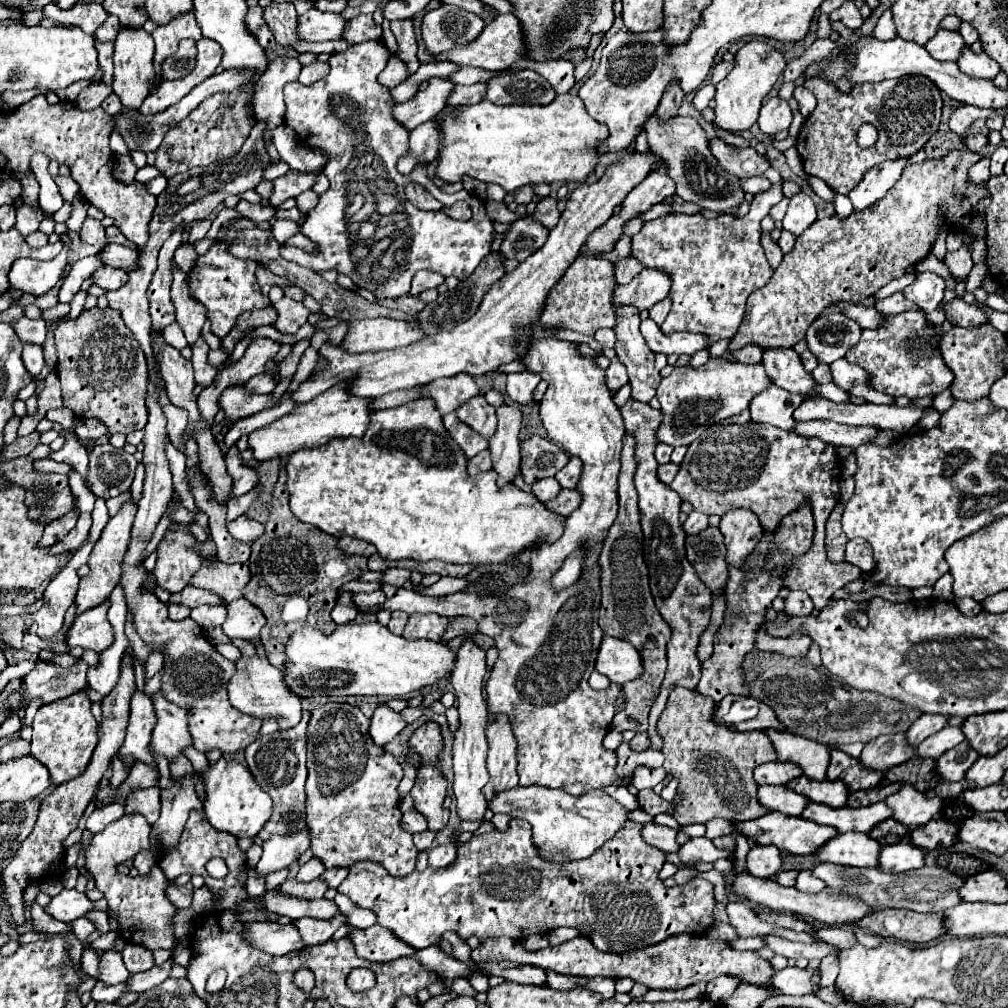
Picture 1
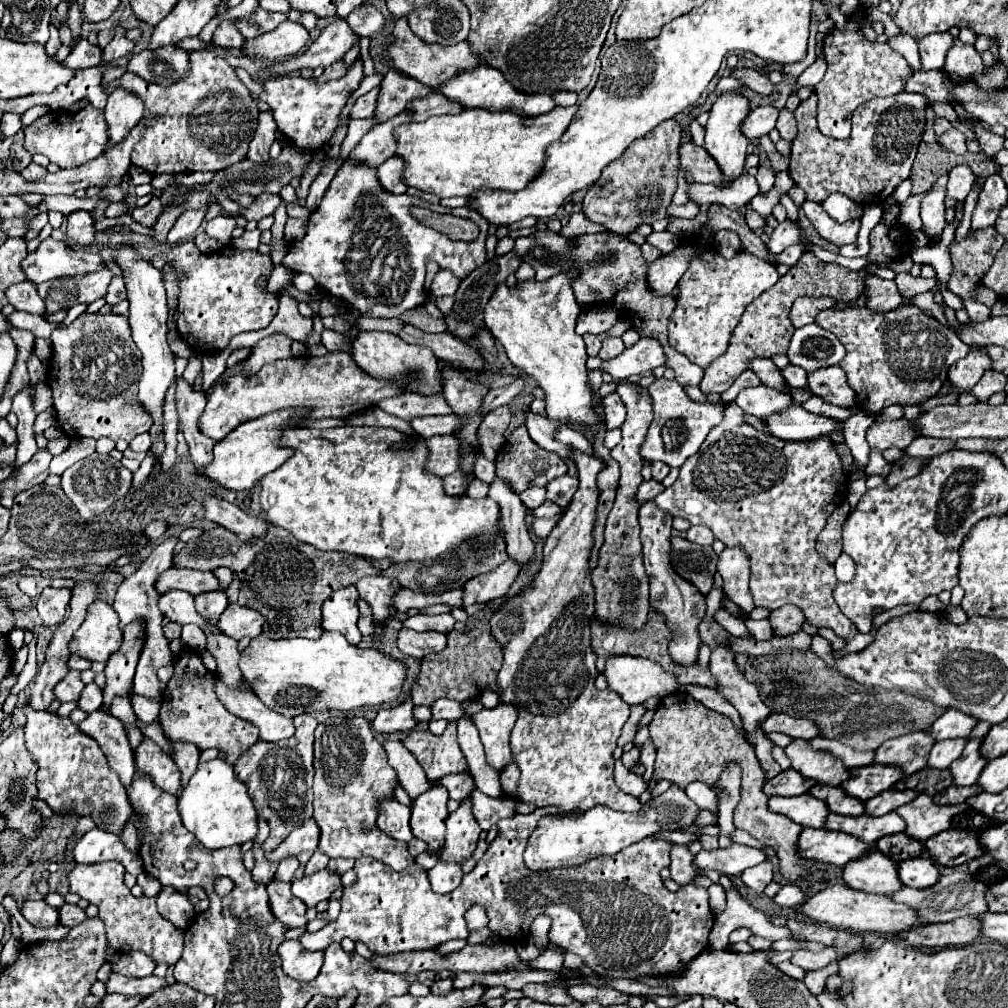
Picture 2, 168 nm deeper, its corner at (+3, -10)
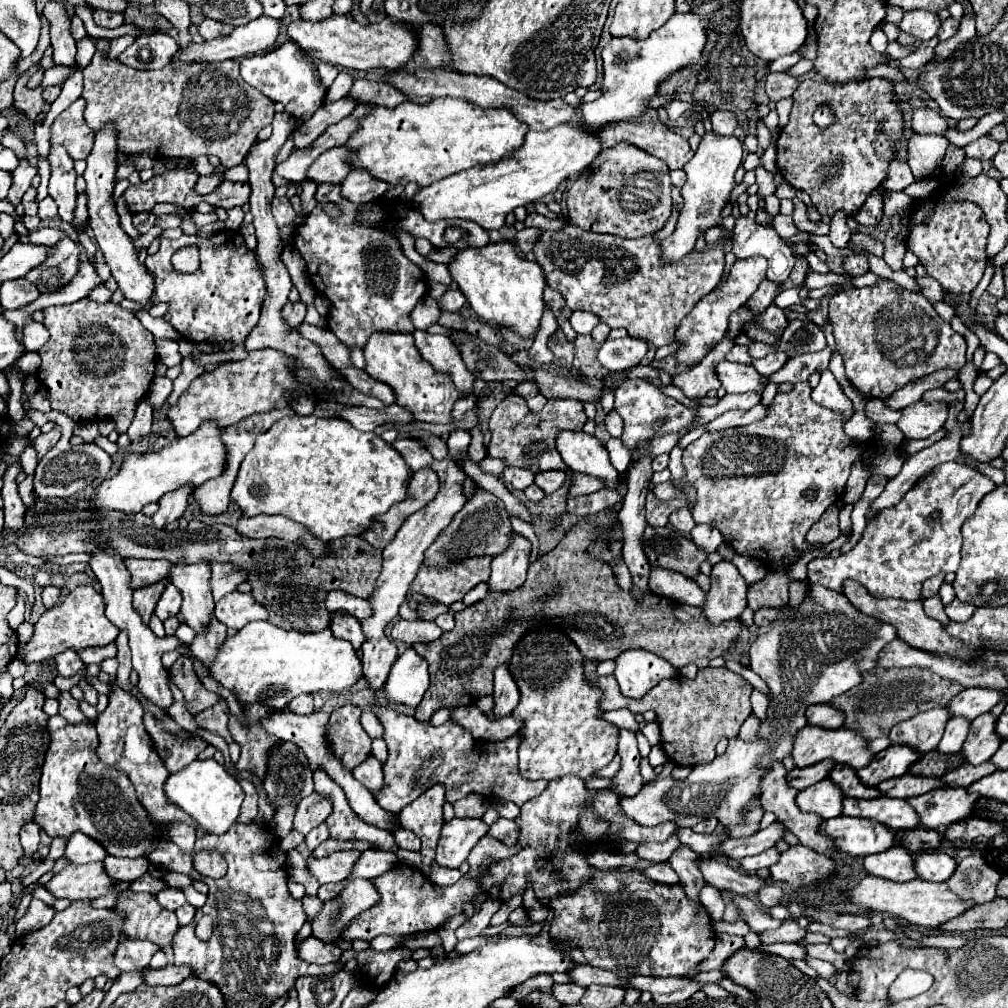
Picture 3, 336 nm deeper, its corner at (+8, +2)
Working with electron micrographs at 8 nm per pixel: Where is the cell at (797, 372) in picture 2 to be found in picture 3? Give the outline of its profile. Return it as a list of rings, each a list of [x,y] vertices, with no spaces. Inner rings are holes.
[[[773,353],[773,355],[767,355],[767,357],[763,357],[763,359],[753,361],[753,367],[755,367],[757,371],[761,371],[763,375],[771,375],[771,373],[775,373],[777,369],[781,369],[781,367],[785,365],[785,361],[787,361],[787,355],[783,355],[783,353]]]

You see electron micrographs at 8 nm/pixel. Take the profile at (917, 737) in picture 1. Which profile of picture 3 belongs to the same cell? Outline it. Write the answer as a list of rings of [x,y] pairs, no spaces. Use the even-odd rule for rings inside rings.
[[[963,689],[959,695],[951,699],[947,711],[951,717],[965,717],[973,721],[975,717],[991,711],[1001,701],[1003,693],[993,689]]]

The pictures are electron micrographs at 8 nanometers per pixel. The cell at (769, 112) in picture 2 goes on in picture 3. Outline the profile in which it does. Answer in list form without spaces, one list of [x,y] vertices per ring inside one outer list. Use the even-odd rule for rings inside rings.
[[[717,111],[717,113],[711,113],[711,123],[713,123],[713,129],[719,131],[719,135],[733,135],[739,121],[735,111]]]

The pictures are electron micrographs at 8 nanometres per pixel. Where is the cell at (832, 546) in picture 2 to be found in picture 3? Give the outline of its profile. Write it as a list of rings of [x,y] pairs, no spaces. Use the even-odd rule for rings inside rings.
[[[833,503],[823,515],[821,519],[811,527],[807,539],[809,543],[831,543],[839,537],[839,507],[837,503]]]

